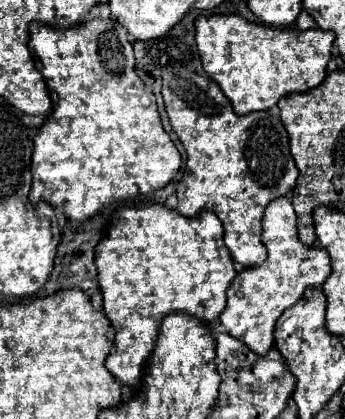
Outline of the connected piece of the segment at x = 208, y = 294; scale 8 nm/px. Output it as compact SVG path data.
M144 202L118 208L120 218L114 220L106 236L96 246L98 284L104 294L104 312L116 328L114 346L106 358L106 368L114 378L130 388L140 384L140 376L148 356L154 350L160 322L170 312L188 312L204 322L212 322L226 306L226 290L236 276L232 256L224 244L222 222L210 210L202 210L196 218L186 218L164 204Z

